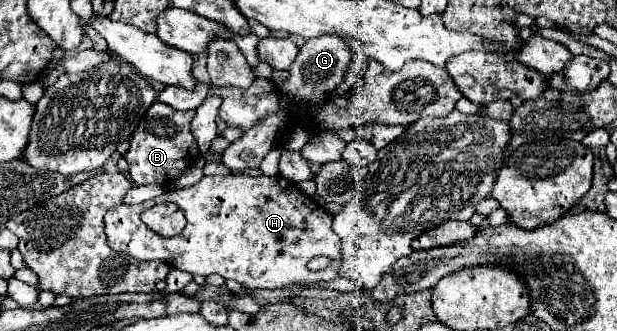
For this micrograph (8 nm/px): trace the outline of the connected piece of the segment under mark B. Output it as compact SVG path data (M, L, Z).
M154 102L146 110L146 114L140 118L138 128L130 138L130 148L124 154L124 160L130 166L130 178L136 186L166 184L176 176L180 176L192 164L192 160L196 158L196 142L190 134L192 116L194 116L194 110L180 112L162 102Z

